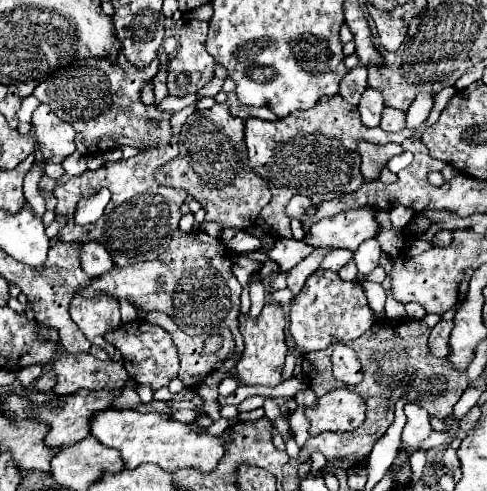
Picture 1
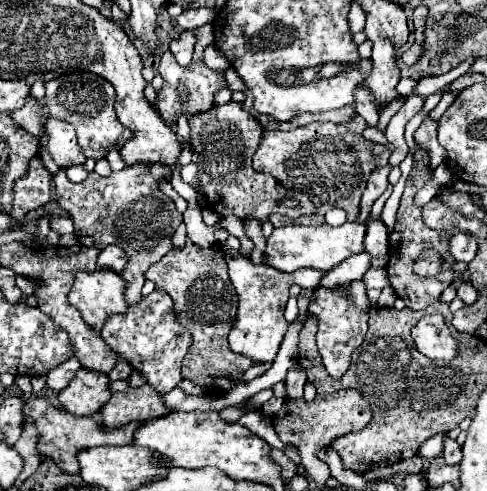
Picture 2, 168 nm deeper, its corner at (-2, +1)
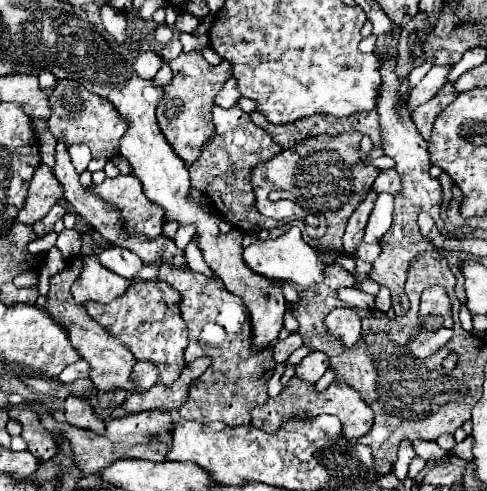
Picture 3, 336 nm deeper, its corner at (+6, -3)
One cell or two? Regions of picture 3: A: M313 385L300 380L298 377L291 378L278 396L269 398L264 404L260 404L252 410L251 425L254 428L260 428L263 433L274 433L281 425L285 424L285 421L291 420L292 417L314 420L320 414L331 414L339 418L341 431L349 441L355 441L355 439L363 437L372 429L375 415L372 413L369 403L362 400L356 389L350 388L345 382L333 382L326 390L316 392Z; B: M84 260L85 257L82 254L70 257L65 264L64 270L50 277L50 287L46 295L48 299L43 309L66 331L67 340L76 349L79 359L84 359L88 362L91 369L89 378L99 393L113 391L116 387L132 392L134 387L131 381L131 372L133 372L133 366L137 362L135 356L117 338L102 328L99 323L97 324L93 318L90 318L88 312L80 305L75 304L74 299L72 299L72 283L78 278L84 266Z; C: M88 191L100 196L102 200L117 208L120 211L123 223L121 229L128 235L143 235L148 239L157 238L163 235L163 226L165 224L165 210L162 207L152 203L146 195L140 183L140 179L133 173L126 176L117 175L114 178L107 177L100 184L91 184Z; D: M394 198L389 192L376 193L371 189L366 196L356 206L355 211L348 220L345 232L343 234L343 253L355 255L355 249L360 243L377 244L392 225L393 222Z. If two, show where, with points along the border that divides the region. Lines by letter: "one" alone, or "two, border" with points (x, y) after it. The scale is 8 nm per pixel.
A: one
B: one
C: one
D: two, border (377, 193), (364, 227), (363, 242)

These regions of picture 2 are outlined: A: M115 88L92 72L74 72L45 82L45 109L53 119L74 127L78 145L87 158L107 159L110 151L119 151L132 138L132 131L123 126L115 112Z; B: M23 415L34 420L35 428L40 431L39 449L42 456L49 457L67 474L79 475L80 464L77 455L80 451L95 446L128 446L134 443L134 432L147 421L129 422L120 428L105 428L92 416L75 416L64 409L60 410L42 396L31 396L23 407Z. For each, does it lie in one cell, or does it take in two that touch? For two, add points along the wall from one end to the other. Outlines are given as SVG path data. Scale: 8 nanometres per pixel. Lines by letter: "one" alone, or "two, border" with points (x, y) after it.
A: one
B: one

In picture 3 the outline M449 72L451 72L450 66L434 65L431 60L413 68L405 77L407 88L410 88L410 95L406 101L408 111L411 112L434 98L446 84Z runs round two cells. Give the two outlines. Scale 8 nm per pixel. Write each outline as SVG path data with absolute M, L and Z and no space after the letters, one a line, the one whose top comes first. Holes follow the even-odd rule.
M428 60L428 61L424 61L421 66L413 68L413 70L409 72L410 74L408 74L405 77L407 88L410 89L414 88L414 86L416 86L416 84L418 84L418 82L422 80L424 75L426 75L429 72L432 66L435 66L433 64L433 61Z
M432 66L422 80L414 88L410 89L410 95L406 101L408 111L411 112L415 108L418 108L418 106L434 98L438 91L440 91L440 88L443 88L444 84L446 84L449 72L451 72L450 66Z

